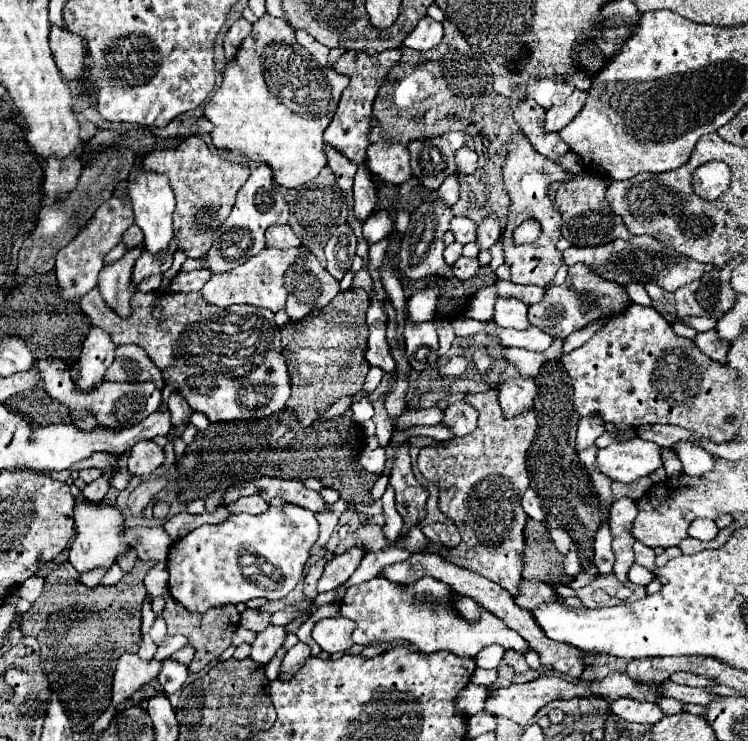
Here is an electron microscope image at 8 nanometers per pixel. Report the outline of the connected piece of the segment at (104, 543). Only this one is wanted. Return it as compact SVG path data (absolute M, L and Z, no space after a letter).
M88 500L78 502L74 506L74 528L76 528L76 536L70 544L68 562L78 572L90 572L96 568L108 572L118 562L118 556L130 550L130 544L124 540L124 532L126 532L124 516L116 504L106 504L106 502L92 504Z

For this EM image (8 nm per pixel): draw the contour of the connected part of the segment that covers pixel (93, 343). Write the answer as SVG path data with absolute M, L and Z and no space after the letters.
M90 328L88 336L84 340L82 356L80 356L80 376L78 376L80 390L86 390L86 388L92 388L94 384L100 384L106 368L114 360L114 350L116 350L116 346L110 340L106 330Z

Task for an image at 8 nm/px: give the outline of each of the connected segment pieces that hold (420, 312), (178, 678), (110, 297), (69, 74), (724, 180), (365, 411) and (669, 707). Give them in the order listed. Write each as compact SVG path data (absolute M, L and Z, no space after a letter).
M430 284L424 290L412 294L408 300L408 316L414 322L432 320L436 314L438 296L440 296L440 284Z
M164 660L164 666L162 666L162 672L158 674L158 680L160 680L160 684L168 696L174 694L176 690L180 690L182 684L186 682L186 678L188 678L188 670L184 664Z
M142 248L128 250L120 260L104 266L98 276L98 290L104 296L104 302L124 320L126 316L132 316L132 296L136 292L132 288L132 268L140 252Z
M52 26L50 32L50 50L56 60L56 66L66 80L84 80L88 70L88 52L86 44L78 34L68 32L66 28Z
M708 162L694 172L694 192L706 200L716 200L722 192L726 192L730 176L732 172L724 162Z
M361 399L358 402L354 402L351 407L351 412L352 420L356 420L358 424L370 420L374 415L373 406L367 399Z
M662 698L658 702L658 706L662 708L664 714L682 714L682 712L686 712L684 710L684 704L678 702L678 700L674 700L674 698Z

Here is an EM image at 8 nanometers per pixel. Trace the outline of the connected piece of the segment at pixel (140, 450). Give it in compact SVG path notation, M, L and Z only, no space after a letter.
M148 440L148 442L138 442L128 456L128 470L132 476L148 476L154 470L158 470L164 464L164 450Z

